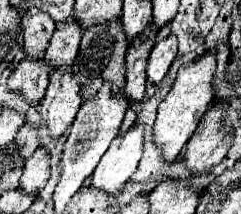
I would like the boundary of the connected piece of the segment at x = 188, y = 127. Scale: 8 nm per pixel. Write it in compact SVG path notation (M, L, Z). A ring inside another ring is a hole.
M206 52L200 60L194 60L186 66L182 66L168 96L160 102L158 116L156 116L156 122L152 128L152 136L154 136L154 144L162 152L166 164L170 164L172 160L176 160L180 156L182 148L186 146L186 142L194 134L198 122L202 120L204 112L208 110L208 106L214 98L212 84L210 84L214 68L216 68L216 56L212 52Z

